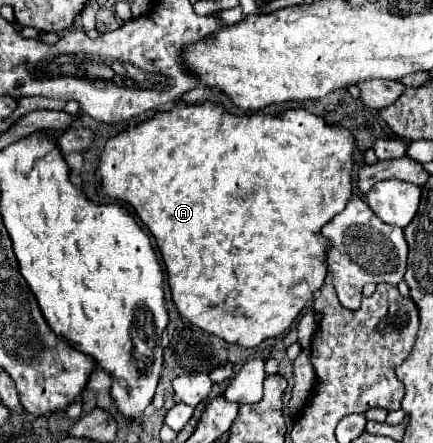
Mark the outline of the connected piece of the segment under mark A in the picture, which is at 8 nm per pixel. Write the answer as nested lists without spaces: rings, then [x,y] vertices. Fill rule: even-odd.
[[[203,102],[203,104],[189,104],[165,110],[151,120],[129,128],[105,144],[99,162],[99,176],[101,186],[111,198],[119,198],[129,202],[141,222],[151,230],[161,250],[163,262],[167,266],[169,286],[173,294],[173,302],[181,316],[185,316],[193,326],[211,332],[231,344],[239,344],[245,348],[255,348],[263,340],[283,334],[291,328],[297,320],[299,312],[313,300],[319,288],[325,284],[327,276],[327,252],[331,242],[321,236],[323,224],[331,220],[337,212],[341,212],[353,196],[353,152],[355,152],[355,136],[347,128],[331,126],[325,118],[315,116],[307,110],[287,110],[283,114],[231,114],[221,104]]]

